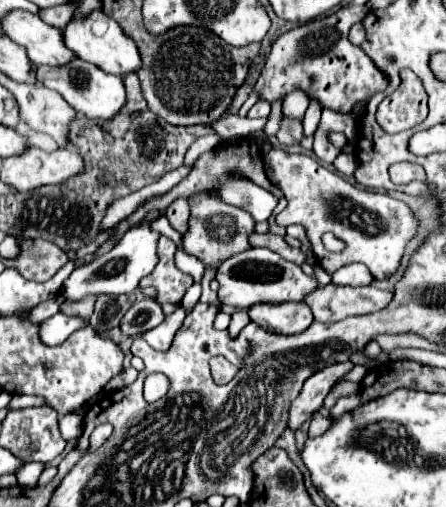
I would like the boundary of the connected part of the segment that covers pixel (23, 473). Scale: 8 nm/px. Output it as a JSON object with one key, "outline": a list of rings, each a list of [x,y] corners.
{"outline":[[[24,464],[24,466],[16,472],[18,482],[20,482],[22,486],[36,486],[36,480],[38,480],[38,476],[42,474],[42,470],[44,470],[44,464]]]}

